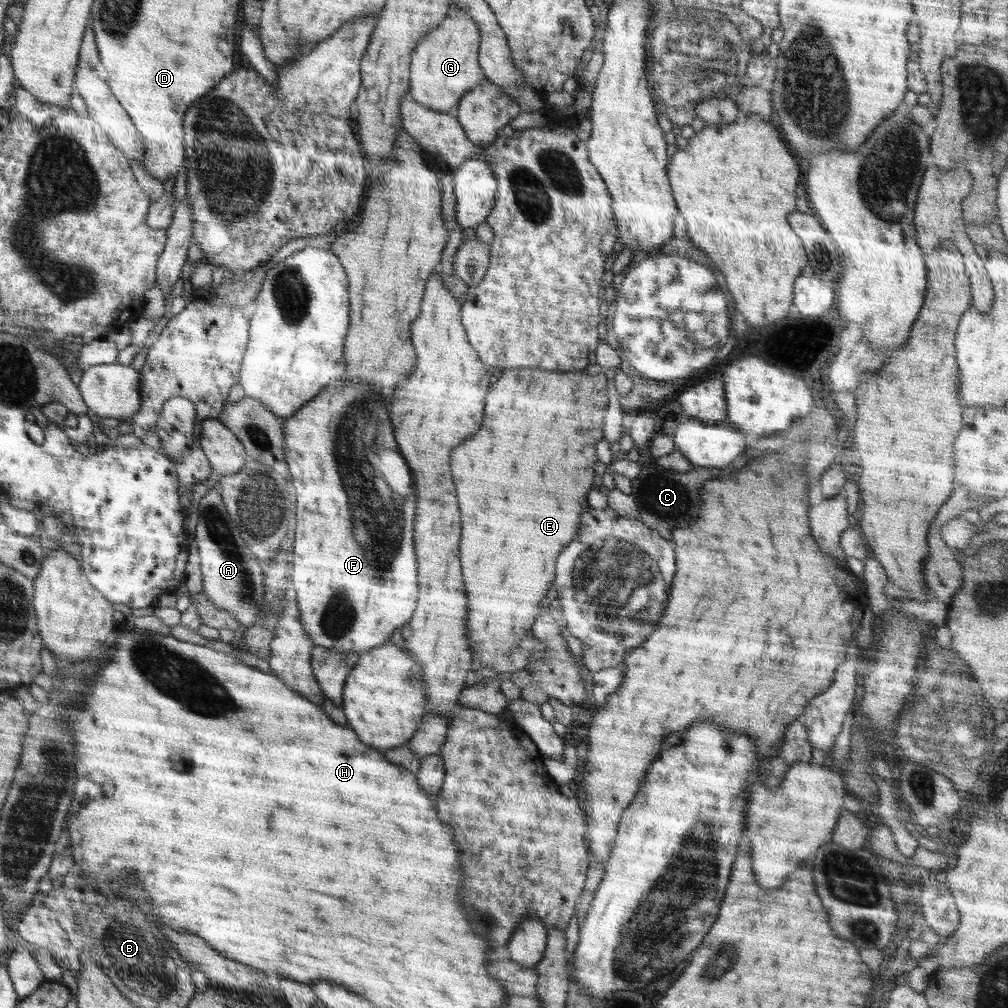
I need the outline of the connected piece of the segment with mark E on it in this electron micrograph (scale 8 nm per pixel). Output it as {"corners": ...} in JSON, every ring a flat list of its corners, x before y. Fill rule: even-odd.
{"corners":[[526,368,510,370,510,374,504,370,500,380,488,390,484,426,452,450,452,476,462,514,460,562,468,600,466,626,470,630,471,658,478,664,478,669,491,668,498,674,525,669,536,656,520,649,516,638,530,635,531,626,540,612,540,600,546,596,550,582,554,580,556,558,570,542,570,536,576,536,580,517,590,507,586,494,595,487,596,444,604,438,602,424,609,403,603,372,590,375,586,370,564,372],[522,502,530,502,528,508,522,508]]}

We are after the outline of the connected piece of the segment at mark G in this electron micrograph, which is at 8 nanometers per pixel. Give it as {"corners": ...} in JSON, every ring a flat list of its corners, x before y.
{"corners":[[450,2,447,15,428,33,414,48,411,54,411,69,409,76,409,91,418,104,427,106,438,112,453,112,458,101,471,88,484,81,489,81,479,63,480,31,477,22,456,4]]}

